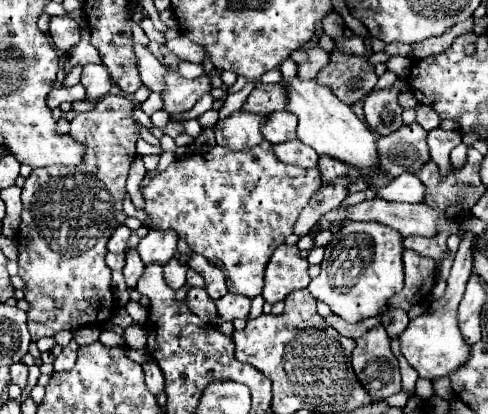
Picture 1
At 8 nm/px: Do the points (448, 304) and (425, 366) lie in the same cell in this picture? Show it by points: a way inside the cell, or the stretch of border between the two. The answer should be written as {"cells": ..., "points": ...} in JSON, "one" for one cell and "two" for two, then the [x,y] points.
{"cells":"one","points":[[447,335]]}

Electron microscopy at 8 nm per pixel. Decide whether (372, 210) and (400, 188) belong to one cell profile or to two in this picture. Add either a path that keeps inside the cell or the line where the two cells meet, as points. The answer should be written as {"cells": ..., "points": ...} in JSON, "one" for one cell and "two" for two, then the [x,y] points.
{"cells":"two","points":[[377,195],[380,198],[384,198],[384,200],[392,202],[423,203]]}

